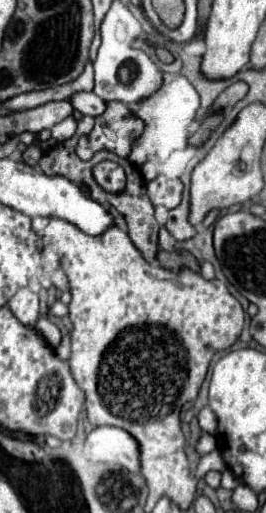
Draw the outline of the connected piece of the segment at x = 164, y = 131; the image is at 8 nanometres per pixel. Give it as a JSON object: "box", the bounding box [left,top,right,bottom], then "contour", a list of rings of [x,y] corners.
{"box":[135,73,199,159],"contour":[[[165,73],[163,87],[149,99],[141,101],[139,109],[135,111],[135,115],[145,121],[145,131],[137,139],[137,143],[147,149],[149,159],[165,157],[163,147],[175,147],[175,149],[187,147],[187,127],[193,123],[197,109],[199,109],[199,95],[193,89],[193,85],[187,81],[187,77]]]}

